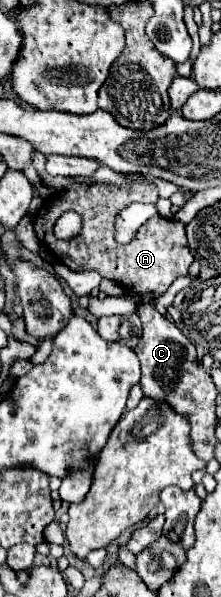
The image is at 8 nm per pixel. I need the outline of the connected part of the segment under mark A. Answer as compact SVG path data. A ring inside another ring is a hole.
M130 174L128 186L80 184L52 194L34 216L34 228L42 244L54 254L58 254L58 258L70 270L76 272L98 270L104 278L120 282L126 290L132 290L136 294L150 292L154 296L162 296L178 276L188 276L188 268L194 260L186 242L184 226L176 220L152 216L148 222L144 222L144 226L138 230L136 238L130 244L122 246L114 240L114 214L118 214L130 202L156 202L156 200L158 200L158 188L150 184L150 180L144 174ZM68 210L74 210L84 218L82 234L74 240L56 240L52 236L52 224L60 214Z

